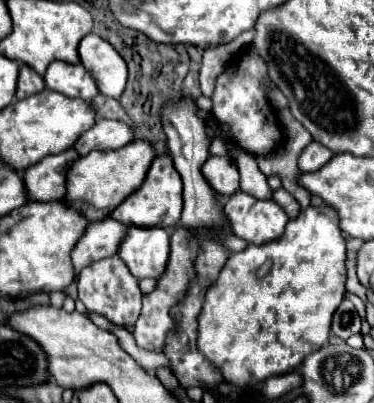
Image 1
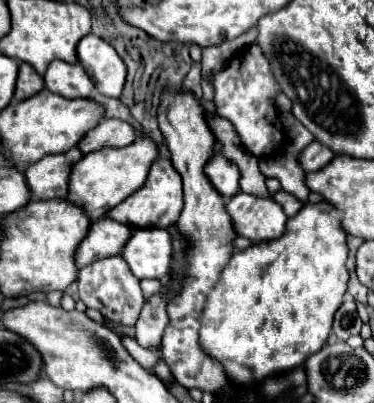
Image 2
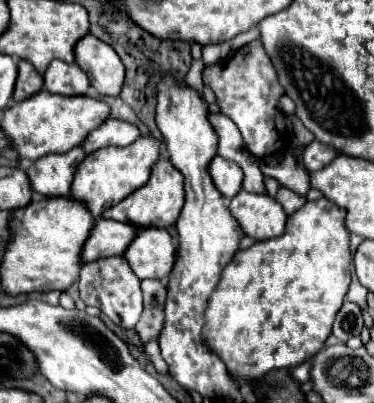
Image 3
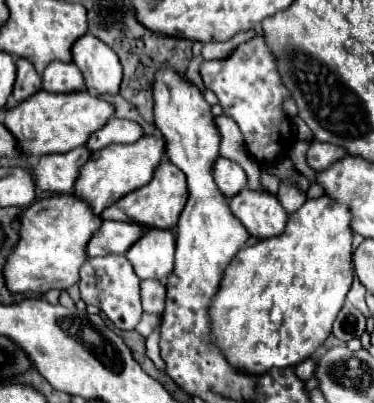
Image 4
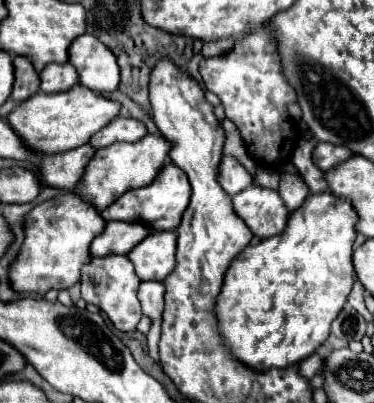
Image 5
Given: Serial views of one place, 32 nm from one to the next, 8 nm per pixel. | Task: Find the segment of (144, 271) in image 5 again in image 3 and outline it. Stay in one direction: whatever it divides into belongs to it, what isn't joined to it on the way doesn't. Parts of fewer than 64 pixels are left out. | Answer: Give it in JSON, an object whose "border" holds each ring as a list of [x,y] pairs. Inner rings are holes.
{"border":[[[142,228],[128,244],[124,258],[128,260],[132,272],[144,278],[164,280],[174,266],[174,242],[170,232],[162,228]]]}

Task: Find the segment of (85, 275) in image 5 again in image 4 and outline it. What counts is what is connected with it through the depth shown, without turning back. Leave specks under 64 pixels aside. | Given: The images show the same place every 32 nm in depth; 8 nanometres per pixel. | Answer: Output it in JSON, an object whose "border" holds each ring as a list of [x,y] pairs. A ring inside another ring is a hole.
{"border":[[[102,256],[86,260],[80,270],[80,296],[86,304],[98,306],[122,330],[132,330],[142,316],[140,278],[132,272],[132,264],[128,264],[126,256]]]}

